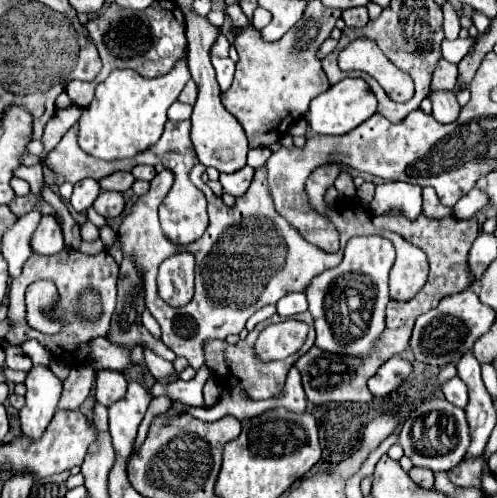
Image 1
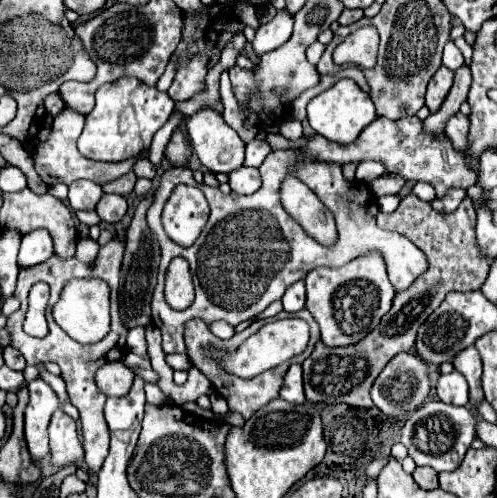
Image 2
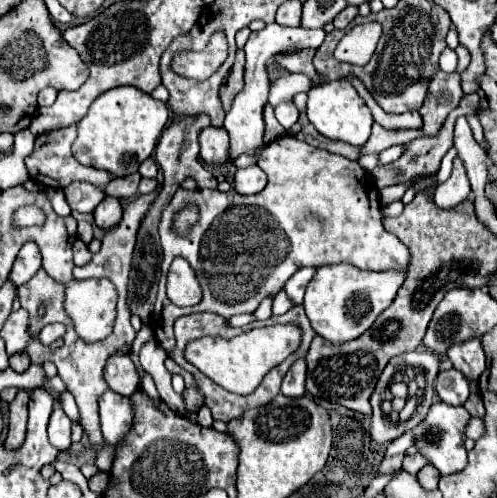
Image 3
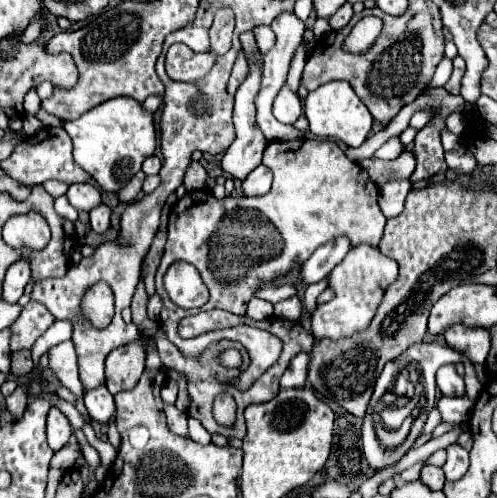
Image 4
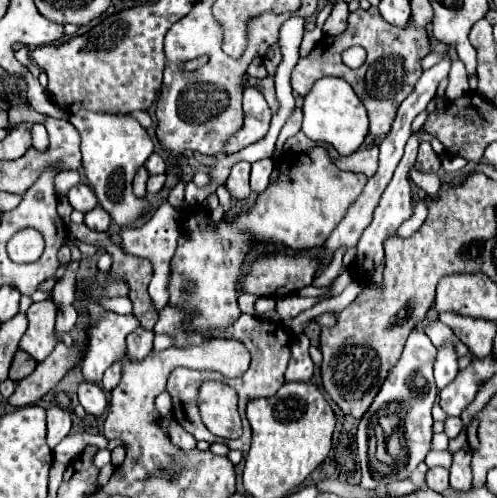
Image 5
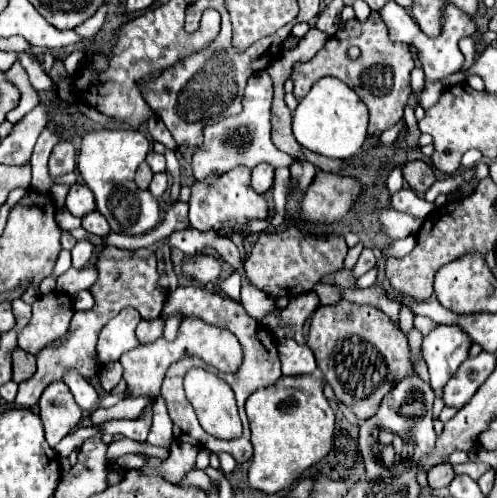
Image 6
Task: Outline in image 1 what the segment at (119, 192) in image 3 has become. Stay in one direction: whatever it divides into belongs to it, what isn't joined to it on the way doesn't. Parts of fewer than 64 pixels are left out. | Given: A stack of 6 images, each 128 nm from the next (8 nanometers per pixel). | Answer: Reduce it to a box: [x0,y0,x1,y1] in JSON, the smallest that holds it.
[100,172,134,192]

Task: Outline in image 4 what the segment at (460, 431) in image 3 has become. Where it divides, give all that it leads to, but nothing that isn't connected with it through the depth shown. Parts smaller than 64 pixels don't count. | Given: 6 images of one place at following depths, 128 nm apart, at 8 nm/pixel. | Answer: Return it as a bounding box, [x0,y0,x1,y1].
[436,396,474,482]

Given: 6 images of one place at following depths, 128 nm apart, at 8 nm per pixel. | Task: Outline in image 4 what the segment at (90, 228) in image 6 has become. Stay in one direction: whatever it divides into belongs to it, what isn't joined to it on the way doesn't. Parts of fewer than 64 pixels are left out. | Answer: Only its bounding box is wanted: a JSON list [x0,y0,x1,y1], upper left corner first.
[90,204,110,234]

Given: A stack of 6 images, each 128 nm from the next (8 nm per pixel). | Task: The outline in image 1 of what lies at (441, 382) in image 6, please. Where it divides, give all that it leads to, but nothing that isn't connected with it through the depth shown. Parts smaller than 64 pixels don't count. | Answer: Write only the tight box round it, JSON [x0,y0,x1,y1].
[442,376,468,408]

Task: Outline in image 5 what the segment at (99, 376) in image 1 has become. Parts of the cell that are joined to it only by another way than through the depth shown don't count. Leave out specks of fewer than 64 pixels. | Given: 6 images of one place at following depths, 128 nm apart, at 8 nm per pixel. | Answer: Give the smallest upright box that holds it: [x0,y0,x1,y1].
[102,326,154,392]

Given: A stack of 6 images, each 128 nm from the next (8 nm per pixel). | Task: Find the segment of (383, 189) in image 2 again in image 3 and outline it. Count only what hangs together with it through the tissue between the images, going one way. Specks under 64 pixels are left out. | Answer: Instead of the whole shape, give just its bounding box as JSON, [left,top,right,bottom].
[372,94,480,190]

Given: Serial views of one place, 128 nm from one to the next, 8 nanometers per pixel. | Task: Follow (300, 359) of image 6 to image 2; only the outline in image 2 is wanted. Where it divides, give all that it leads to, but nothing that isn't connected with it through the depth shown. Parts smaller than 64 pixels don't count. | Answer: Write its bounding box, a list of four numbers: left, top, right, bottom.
[280,364,304,404]

